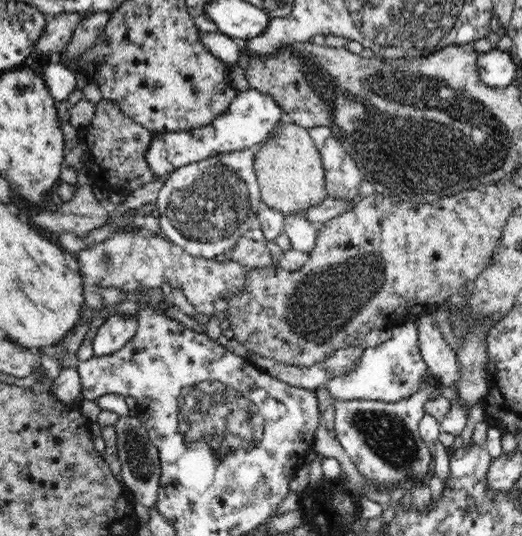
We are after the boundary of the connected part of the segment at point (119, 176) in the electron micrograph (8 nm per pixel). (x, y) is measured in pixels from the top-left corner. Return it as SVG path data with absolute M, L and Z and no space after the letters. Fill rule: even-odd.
M103 99L97 102L91 123L79 128L78 135L83 143L83 166L87 168L88 177L96 190L126 195L155 179L148 161L153 132L133 121L121 111L119 104Z

